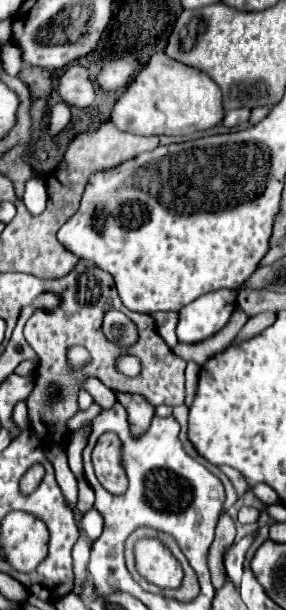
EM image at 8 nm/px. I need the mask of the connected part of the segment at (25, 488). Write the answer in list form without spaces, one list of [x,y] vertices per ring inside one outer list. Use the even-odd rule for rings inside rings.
[[[40,464],[31,466],[20,479],[20,492],[22,492],[22,494],[30,494],[30,492],[34,492],[34,490],[38,488],[42,476],[44,476],[44,468],[42,468]]]

